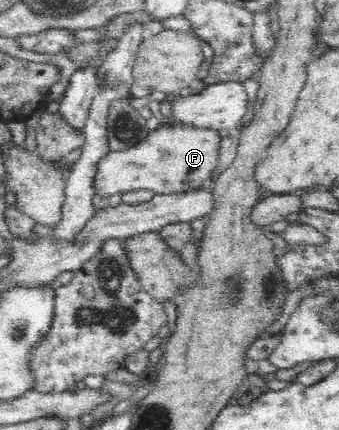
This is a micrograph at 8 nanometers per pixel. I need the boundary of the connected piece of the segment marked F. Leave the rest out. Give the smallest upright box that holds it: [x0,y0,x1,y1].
[92,123,222,199]

